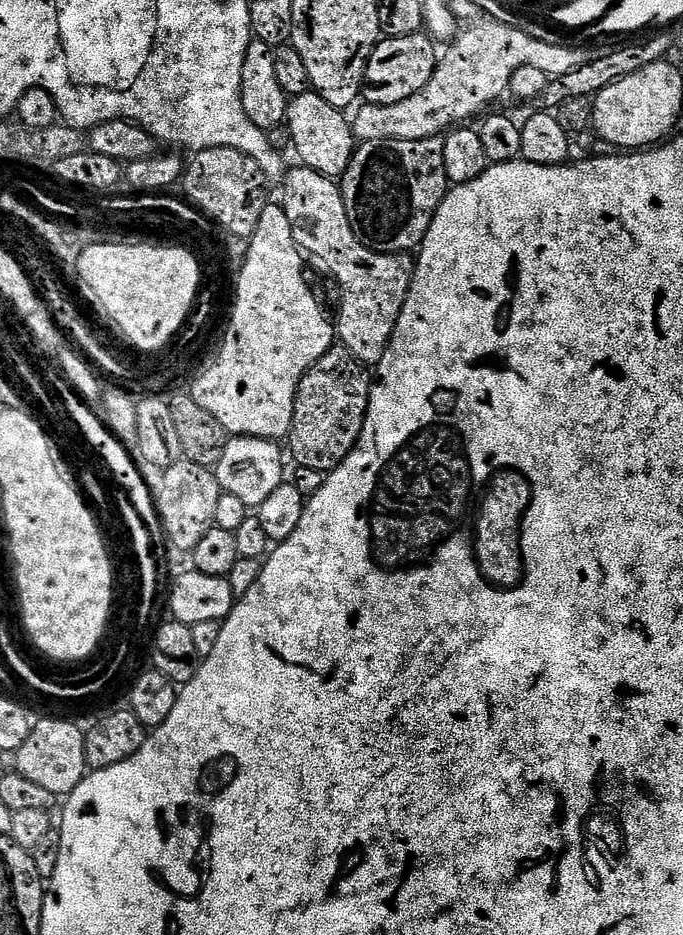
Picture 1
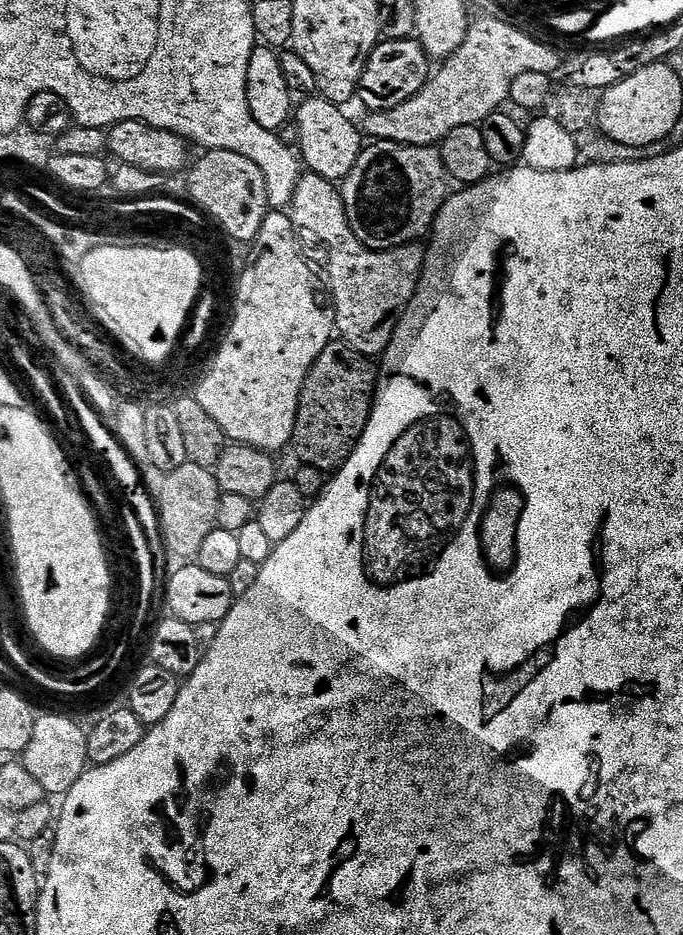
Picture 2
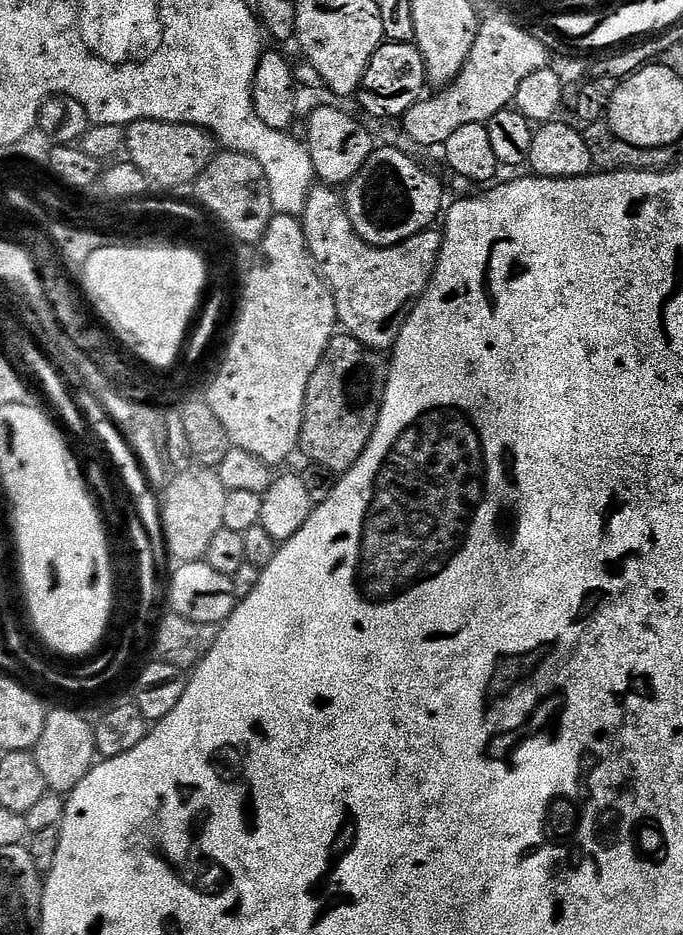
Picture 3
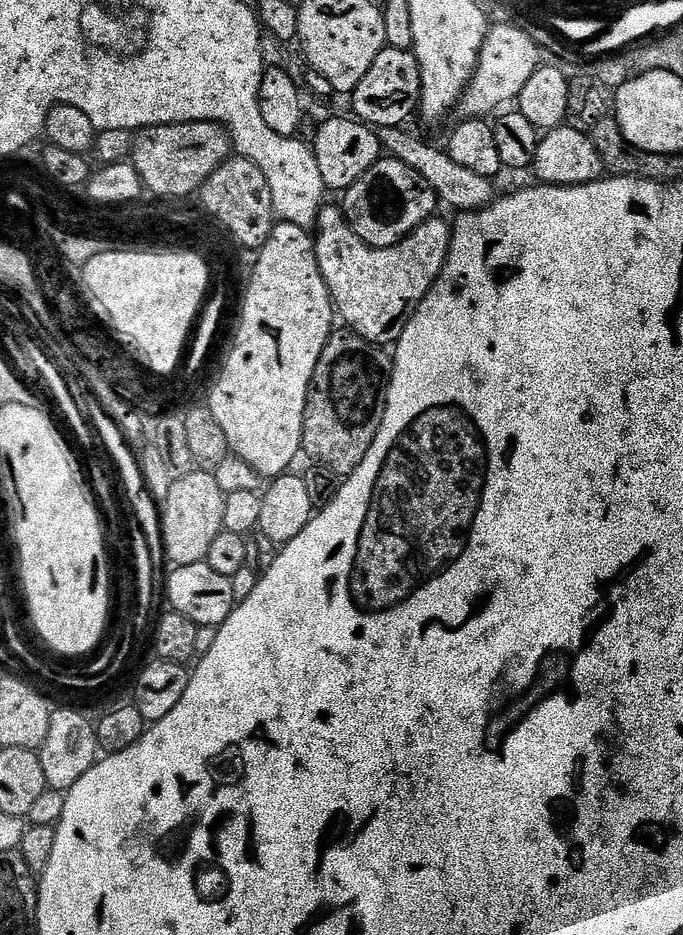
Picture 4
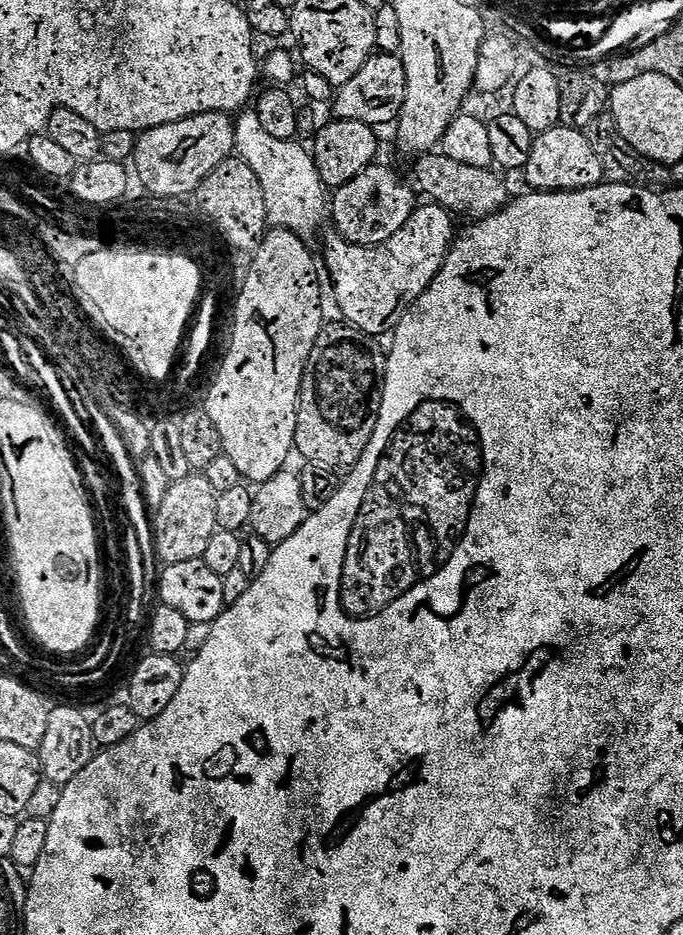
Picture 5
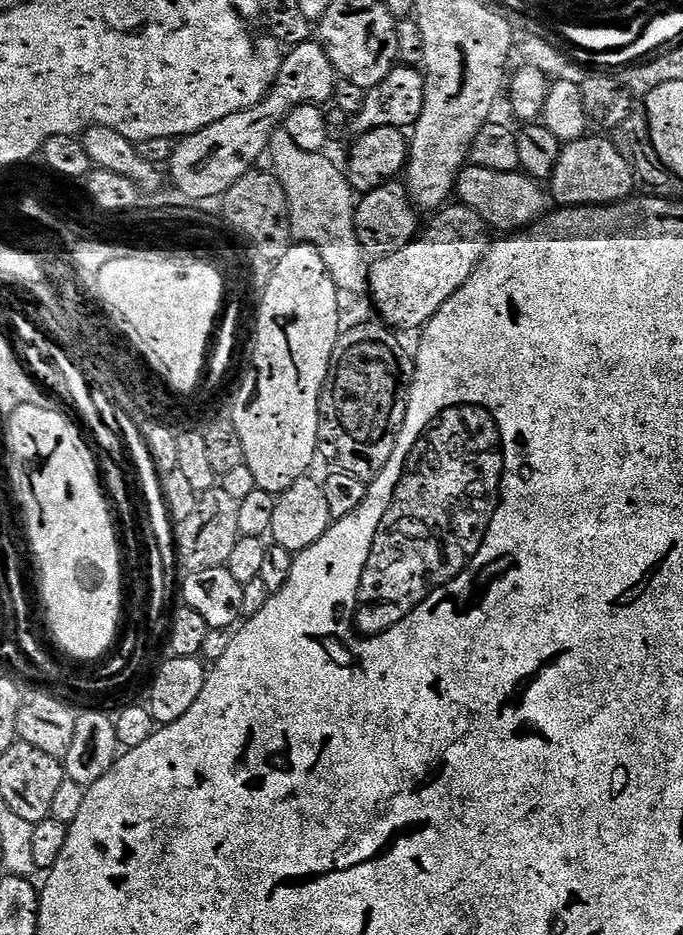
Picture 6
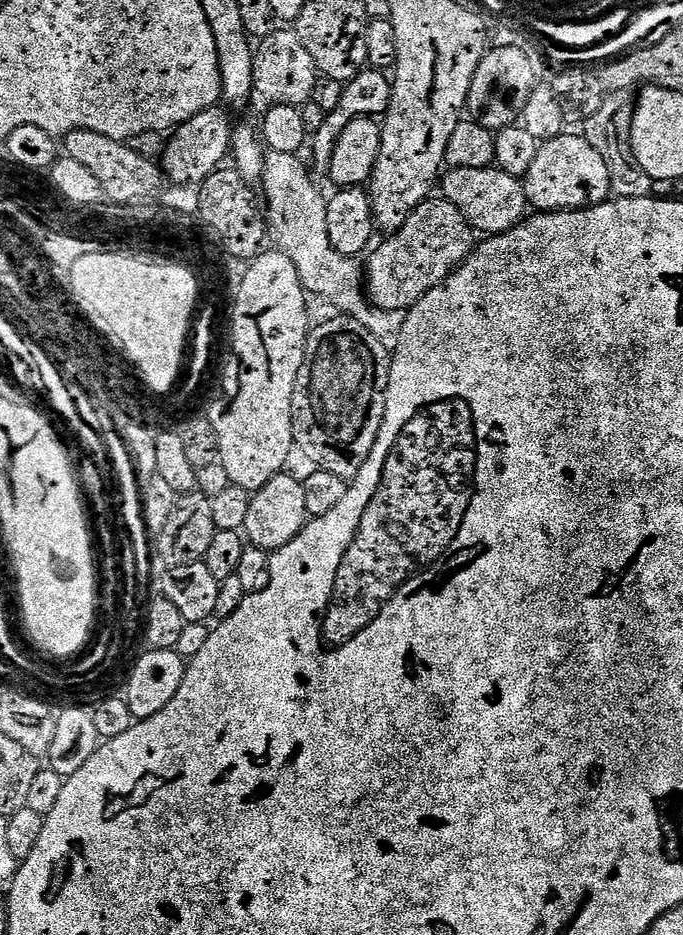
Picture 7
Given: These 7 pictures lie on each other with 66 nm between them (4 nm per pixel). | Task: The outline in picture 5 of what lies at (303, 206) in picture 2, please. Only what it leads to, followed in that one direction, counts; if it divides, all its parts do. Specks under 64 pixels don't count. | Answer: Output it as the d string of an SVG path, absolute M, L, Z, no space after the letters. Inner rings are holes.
M424 202L418 208L418 224L415 219L406 222L406 226L385 244L369 246L363 242L351 244L340 236L325 238L322 264L332 275L332 288L336 291L340 312L353 329L373 338L384 338L397 328L405 312L420 301L420 295L436 281L436 275L442 270L454 243L452 220L453 213L447 208Z

